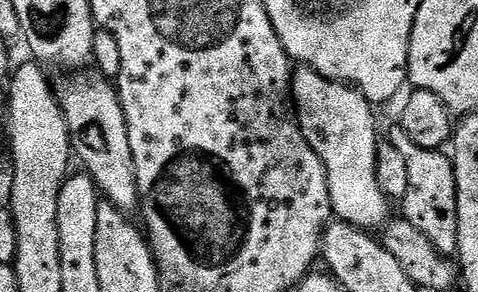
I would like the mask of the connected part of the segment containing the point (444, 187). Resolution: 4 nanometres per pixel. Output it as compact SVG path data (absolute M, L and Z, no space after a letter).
M393 125L387 135L387 141L399 149L403 161L407 165L407 193L399 200L400 214L438 253L446 257L456 256L459 241L459 225L457 224L457 186L455 185L455 169L453 160L444 150L423 149L423 145L415 145L411 137L399 125Z

